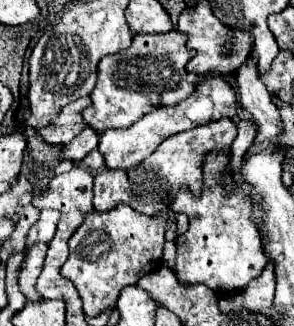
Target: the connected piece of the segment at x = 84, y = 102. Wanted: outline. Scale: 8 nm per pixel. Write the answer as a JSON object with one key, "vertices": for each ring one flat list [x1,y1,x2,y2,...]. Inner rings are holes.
{"vertices":[[83,96,83,98,67,104,49,126,39,130,41,138,53,146,69,144,87,126,85,120,81,118,83,108,87,108,87,106,89,106,89,96]]}

